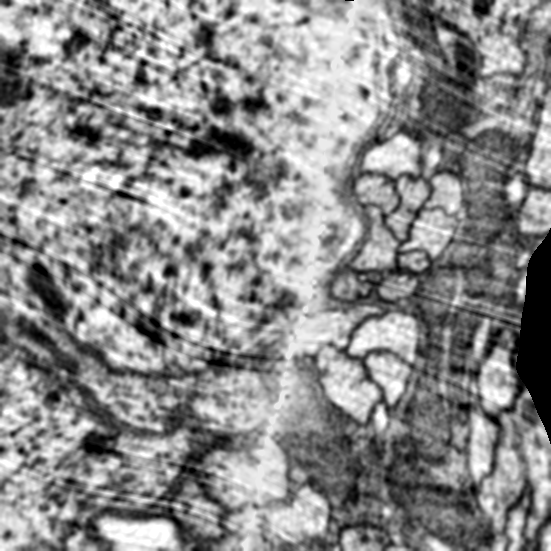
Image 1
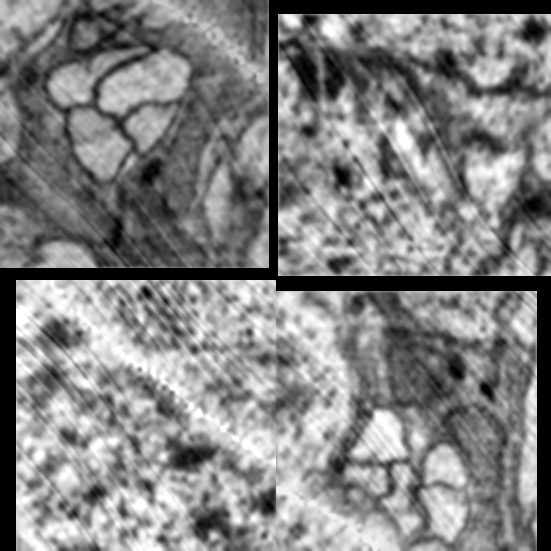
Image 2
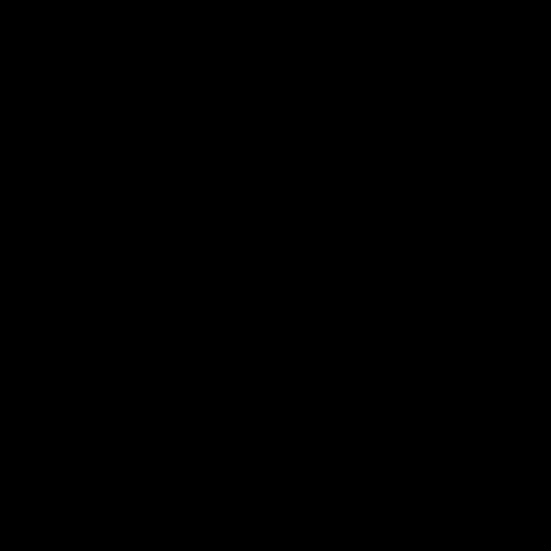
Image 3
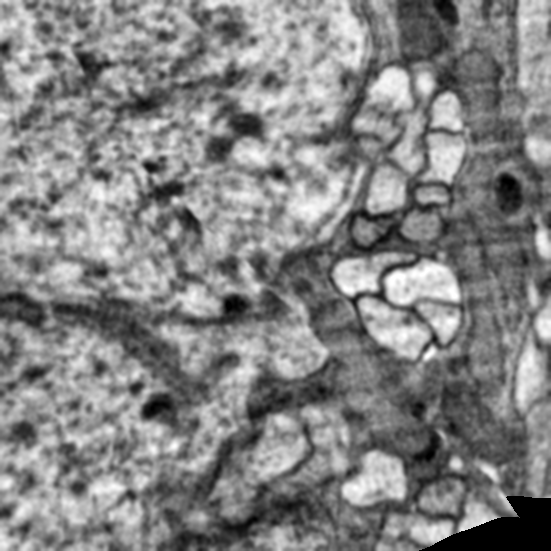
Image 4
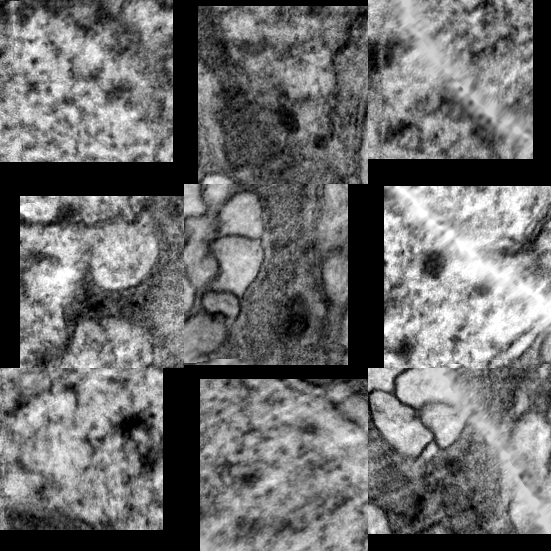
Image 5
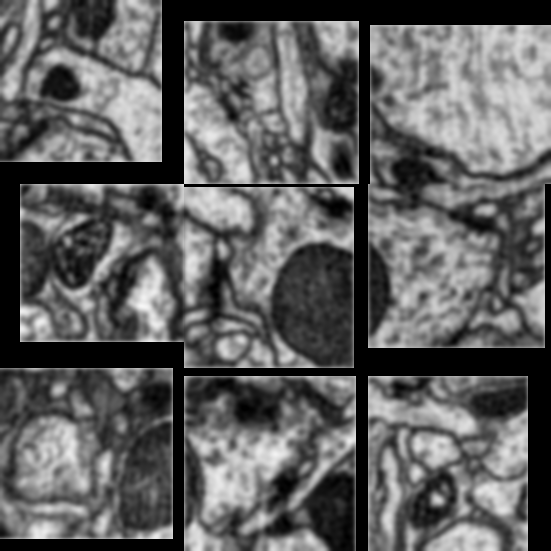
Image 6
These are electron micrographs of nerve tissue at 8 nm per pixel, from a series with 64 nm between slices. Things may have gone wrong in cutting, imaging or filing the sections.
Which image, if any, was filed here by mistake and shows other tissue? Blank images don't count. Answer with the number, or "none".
6

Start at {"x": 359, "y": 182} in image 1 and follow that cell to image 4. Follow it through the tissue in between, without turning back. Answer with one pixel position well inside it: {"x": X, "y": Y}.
{"x": 375, "y": 123}

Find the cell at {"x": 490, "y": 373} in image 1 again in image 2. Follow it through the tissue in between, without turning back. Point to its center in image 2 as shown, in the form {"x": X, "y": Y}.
{"x": 256, "y": 149}

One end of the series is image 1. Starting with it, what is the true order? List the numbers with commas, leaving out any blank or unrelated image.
1, 4, 5, 2

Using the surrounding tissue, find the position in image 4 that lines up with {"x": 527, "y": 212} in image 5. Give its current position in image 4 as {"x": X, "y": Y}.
{"x": 337, "y": 97}

